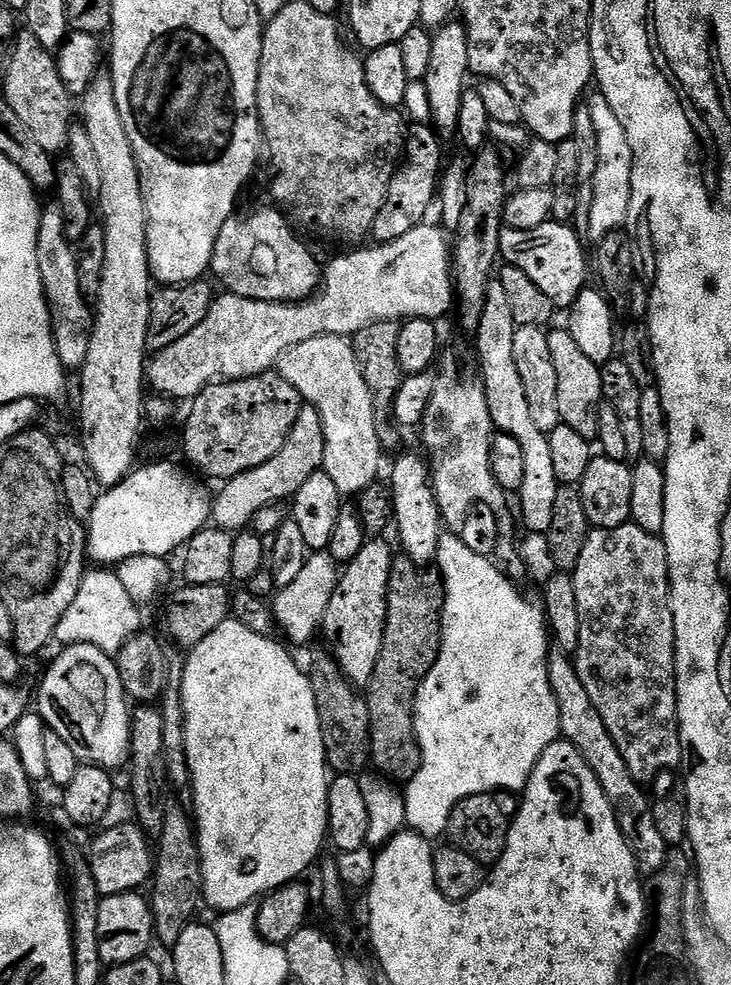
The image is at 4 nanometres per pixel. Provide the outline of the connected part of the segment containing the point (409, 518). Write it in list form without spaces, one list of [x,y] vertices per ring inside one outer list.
[[[397,455],[392,464],[392,514],[394,532],[400,535],[400,544],[404,547],[403,555],[421,566],[428,566],[436,559],[436,551],[440,545],[442,517],[436,496],[432,492],[430,468],[416,456]]]

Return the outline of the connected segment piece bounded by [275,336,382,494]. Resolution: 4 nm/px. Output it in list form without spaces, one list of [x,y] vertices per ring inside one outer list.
[[[319,336],[298,342],[276,361],[275,371],[294,390],[307,407],[316,408],[324,431],[323,471],[341,494],[358,494],[369,488],[380,472],[382,449],[376,433],[376,407],[372,405],[370,386],[358,370],[351,343],[343,336]]]

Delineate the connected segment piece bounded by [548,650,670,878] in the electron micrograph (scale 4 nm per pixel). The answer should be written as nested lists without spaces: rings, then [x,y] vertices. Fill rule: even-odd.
[[[549,651],[548,681],[558,702],[561,737],[573,744],[578,754],[582,754],[586,766],[594,770],[594,778],[598,778],[598,786],[602,786],[602,794],[606,794],[606,802],[610,802],[614,810],[618,830],[622,830],[622,838],[626,838],[626,846],[630,846],[634,854],[641,877],[653,876],[666,862],[670,846],[662,839],[654,822],[650,796],[644,793],[647,791],[636,781],[634,774],[630,774],[630,766],[626,766],[622,750],[614,746],[614,738],[610,738],[610,730],[606,730],[602,714],[594,710],[594,702],[590,702],[590,694],[586,694],[586,686],[582,686],[582,678],[578,678],[578,670],[569,653],[567,656],[564,652]]]

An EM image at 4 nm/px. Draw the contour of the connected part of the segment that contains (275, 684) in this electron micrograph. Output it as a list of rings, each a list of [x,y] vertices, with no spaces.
[[[227,619],[218,626],[198,646],[187,653],[184,660],[184,674],[180,678],[180,705],[184,711],[184,750],[188,759],[190,793],[196,803],[194,831],[200,849],[200,873],[204,879],[202,900],[205,905],[217,908],[217,913],[233,912],[242,906],[263,898],[284,884],[291,884],[316,860],[320,843],[325,843],[328,834],[328,786],[330,769],[324,759],[322,726],[318,722],[318,706],[314,698],[312,682],[307,671],[304,672],[292,661],[289,649],[283,643],[275,644],[272,636],[254,634],[246,626],[234,619]]]

